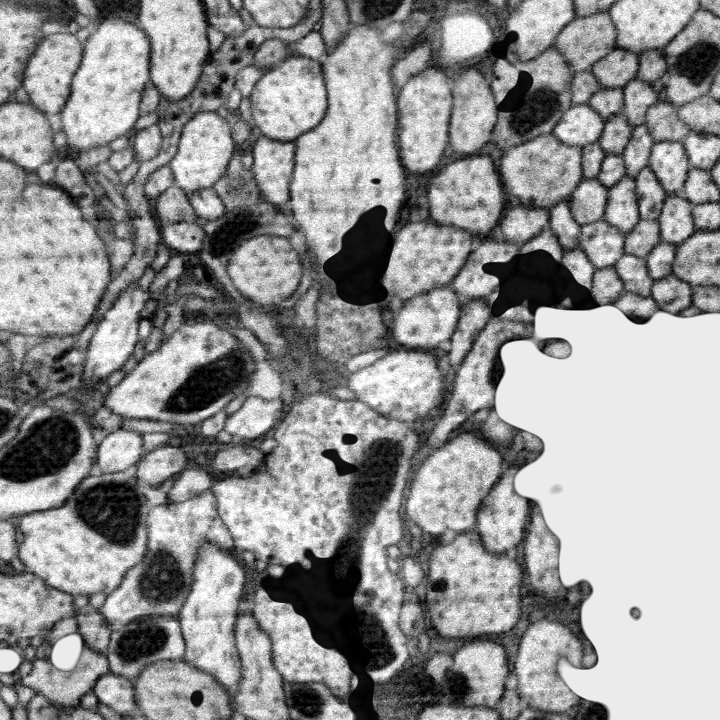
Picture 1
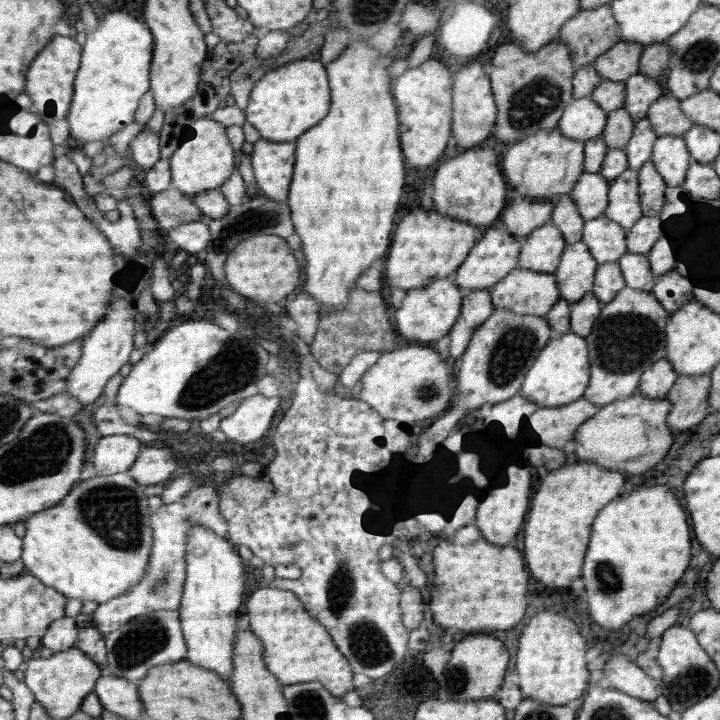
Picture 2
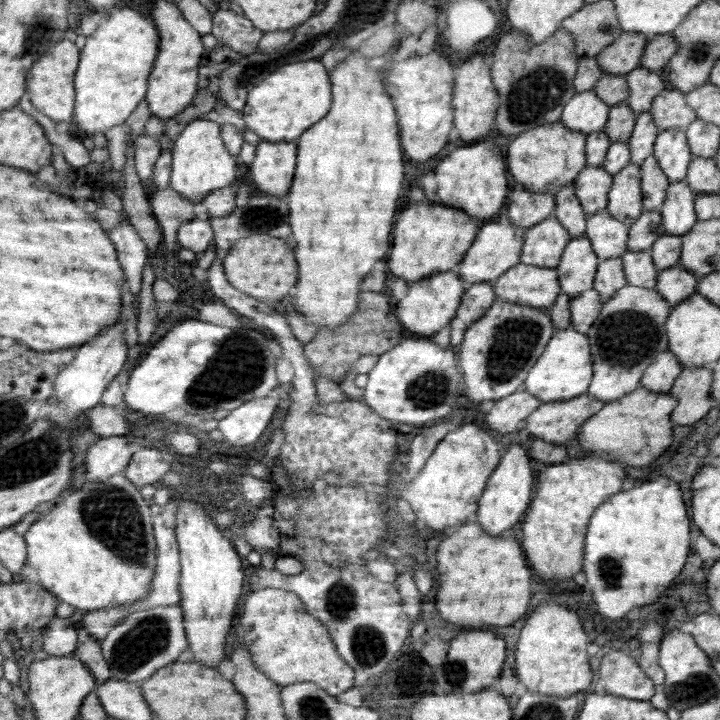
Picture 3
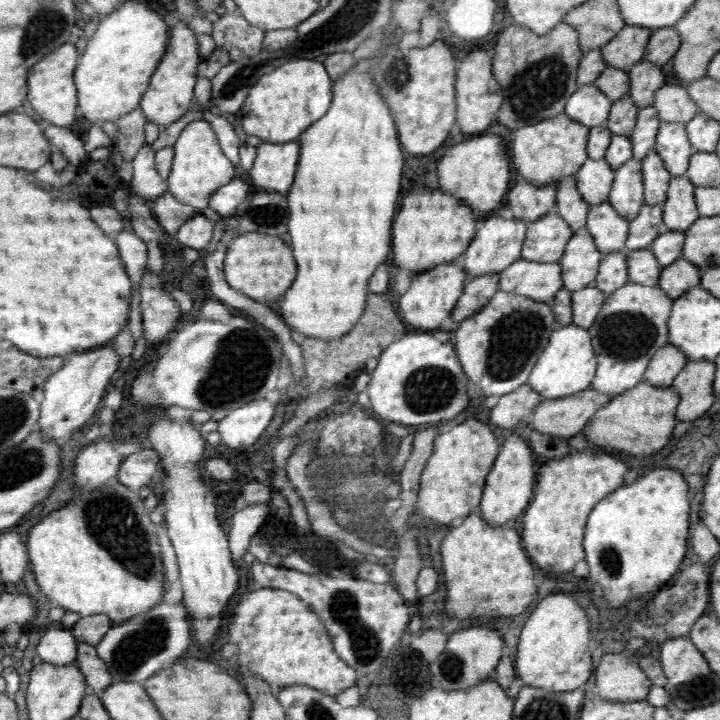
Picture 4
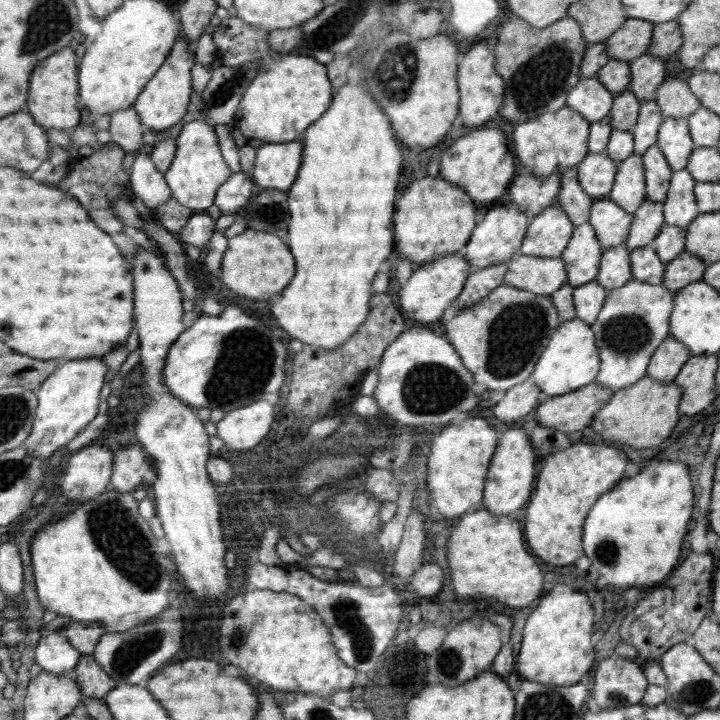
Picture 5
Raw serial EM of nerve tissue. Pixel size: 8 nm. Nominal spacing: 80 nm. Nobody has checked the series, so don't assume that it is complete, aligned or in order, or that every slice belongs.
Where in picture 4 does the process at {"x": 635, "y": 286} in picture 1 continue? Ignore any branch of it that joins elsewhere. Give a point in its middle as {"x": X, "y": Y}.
{"x": 644, "y": 268}

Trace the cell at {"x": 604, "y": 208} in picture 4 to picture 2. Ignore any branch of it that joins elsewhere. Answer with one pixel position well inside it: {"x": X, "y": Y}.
{"x": 608, "y": 241}

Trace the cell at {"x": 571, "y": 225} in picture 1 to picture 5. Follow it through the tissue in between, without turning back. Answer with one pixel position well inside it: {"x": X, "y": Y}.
{"x": 573, "y": 199}

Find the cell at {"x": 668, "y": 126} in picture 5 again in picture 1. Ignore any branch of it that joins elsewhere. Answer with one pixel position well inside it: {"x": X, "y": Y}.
{"x": 669, "y": 161}

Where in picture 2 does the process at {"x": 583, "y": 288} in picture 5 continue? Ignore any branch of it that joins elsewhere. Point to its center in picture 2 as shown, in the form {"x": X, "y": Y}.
{"x": 584, "y": 314}

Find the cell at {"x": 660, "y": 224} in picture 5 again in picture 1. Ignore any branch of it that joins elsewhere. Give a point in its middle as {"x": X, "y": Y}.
{"x": 646, "y": 236}

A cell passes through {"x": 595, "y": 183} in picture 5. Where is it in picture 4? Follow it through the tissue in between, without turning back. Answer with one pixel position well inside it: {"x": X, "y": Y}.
{"x": 595, "y": 180}

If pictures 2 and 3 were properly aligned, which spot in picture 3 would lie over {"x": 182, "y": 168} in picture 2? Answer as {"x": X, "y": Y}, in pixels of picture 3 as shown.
{"x": 182, "y": 168}

